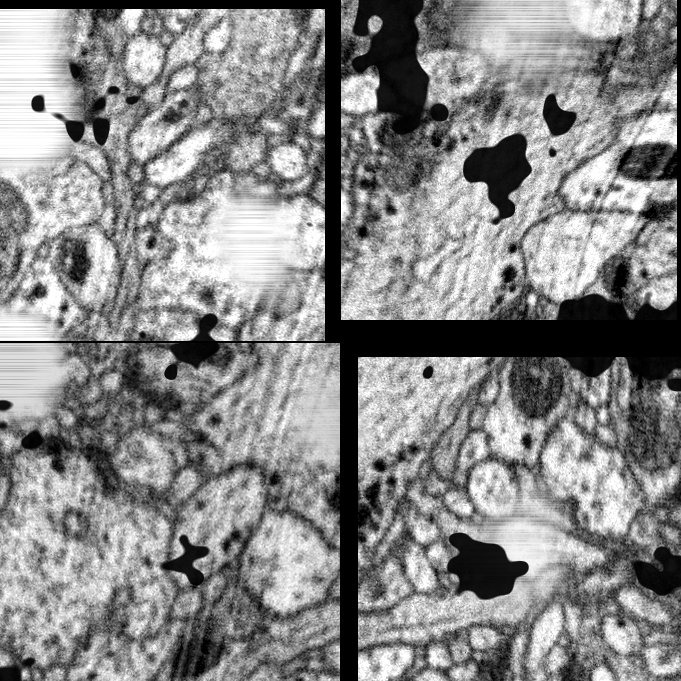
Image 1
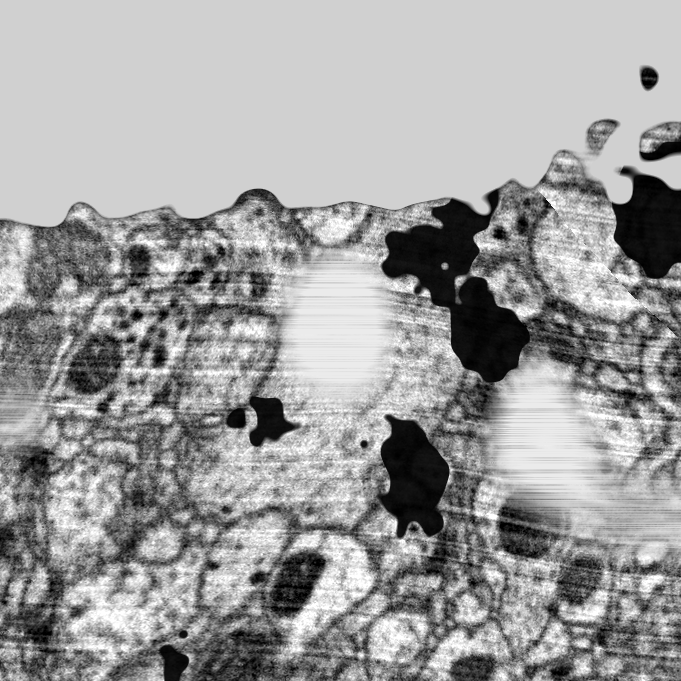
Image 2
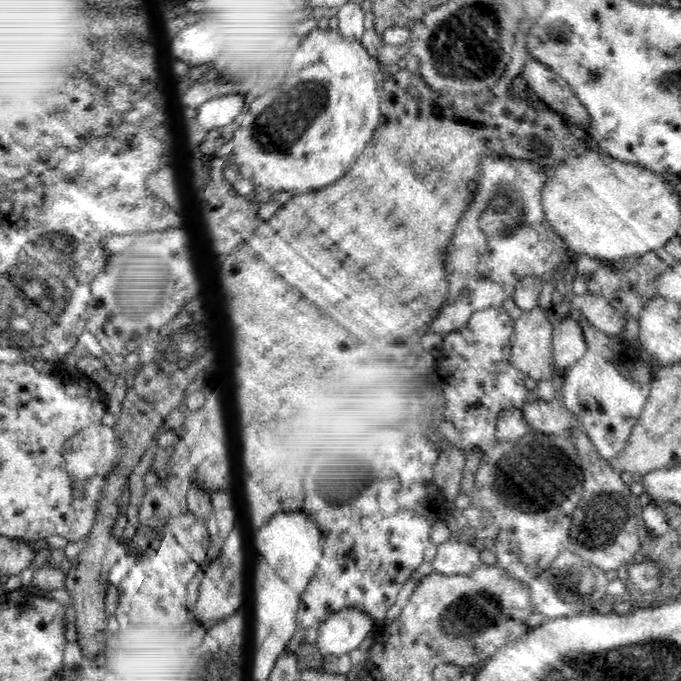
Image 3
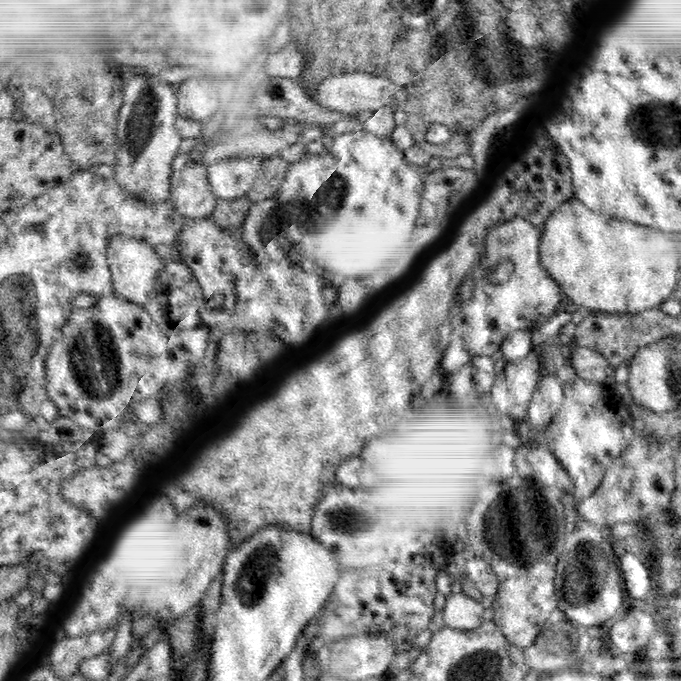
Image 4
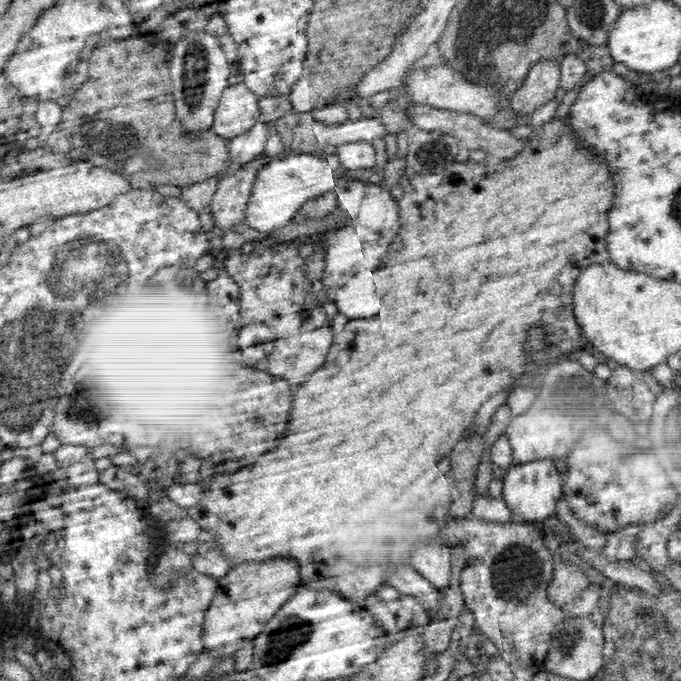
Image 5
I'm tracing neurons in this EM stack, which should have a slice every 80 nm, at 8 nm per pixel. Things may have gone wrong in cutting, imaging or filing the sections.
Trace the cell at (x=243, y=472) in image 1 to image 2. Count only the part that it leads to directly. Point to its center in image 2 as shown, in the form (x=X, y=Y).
(x=251, y=547)

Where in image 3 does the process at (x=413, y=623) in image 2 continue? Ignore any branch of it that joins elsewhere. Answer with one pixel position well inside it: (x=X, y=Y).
(x=342, y=632)

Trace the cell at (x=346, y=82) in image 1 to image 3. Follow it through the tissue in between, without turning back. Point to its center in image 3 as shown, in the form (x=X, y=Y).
(x=220, y=111)

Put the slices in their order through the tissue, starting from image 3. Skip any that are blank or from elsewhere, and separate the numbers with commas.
3, 4, 2, 5, 1

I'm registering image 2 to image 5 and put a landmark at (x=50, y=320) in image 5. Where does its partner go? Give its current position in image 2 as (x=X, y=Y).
(x=35, y=305)

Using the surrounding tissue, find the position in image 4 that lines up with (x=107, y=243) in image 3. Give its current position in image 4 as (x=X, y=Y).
(x=65, y=301)

